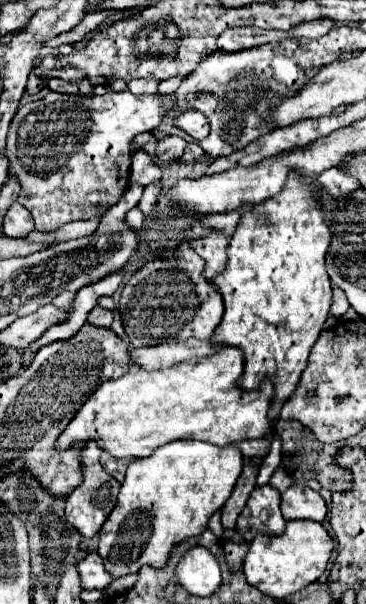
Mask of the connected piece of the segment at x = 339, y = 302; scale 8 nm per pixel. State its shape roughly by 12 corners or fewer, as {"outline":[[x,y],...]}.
{"outline":[[334,287],[330,315],[344,315],[350,305],[344,293]]}

